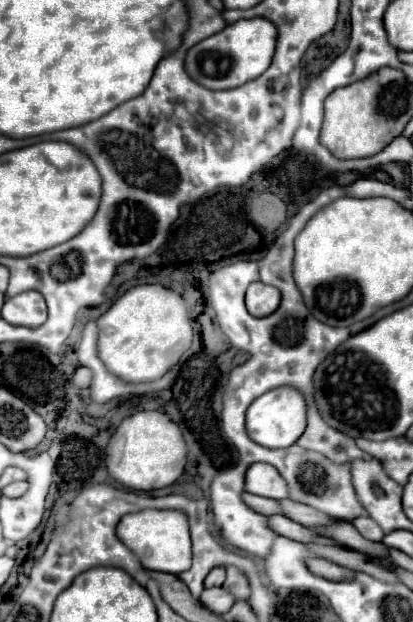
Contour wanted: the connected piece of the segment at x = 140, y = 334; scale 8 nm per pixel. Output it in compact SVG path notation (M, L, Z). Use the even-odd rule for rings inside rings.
M139 284L129 288L97 320L99 358L109 372L127 382L151 382L161 378L191 346L193 328L185 300L161 284Z

